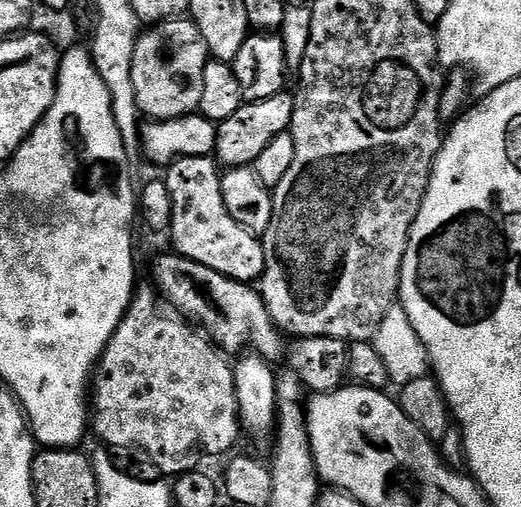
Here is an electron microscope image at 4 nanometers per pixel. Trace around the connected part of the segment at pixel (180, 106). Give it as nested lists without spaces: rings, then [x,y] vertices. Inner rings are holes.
[[[176,18],[166,22],[160,22],[147,33],[144,31],[135,43],[135,53],[132,58],[133,90],[136,94],[136,106],[138,111],[147,118],[160,120],[176,120],[179,116],[189,116],[199,112],[201,102],[201,90],[203,89],[203,75],[205,66],[209,63],[207,44],[199,38],[199,29],[195,27],[195,21],[190,18]]]

